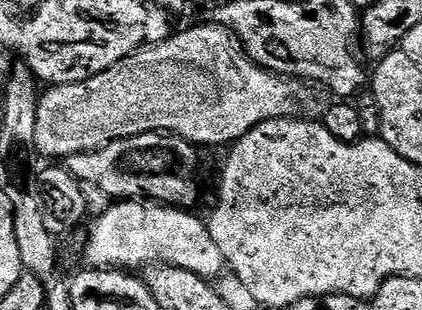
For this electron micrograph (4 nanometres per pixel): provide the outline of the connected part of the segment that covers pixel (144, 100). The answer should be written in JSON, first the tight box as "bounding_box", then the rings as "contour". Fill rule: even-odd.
{"bounding_box":[34,23,321,159],"contour":[[[207,23],[195,29],[186,29],[183,33],[175,32],[158,45],[147,44],[137,53],[108,67],[108,71],[100,71],[100,75],[84,83],[49,86],[38,98],[34,147],[46,157],[65,159],[77,153],[103,149],[119,137],[135,137],[145,133],[168,133],[184,138],[195,147],[230,147],[260,123],[275,121],[278,117],[298,119],[303,115],[314,115],[318,108],[321,110],[321,99],[305,88],[309,89],[301,80],[258,68],[242,48],[238,36],[221,25]]]}

